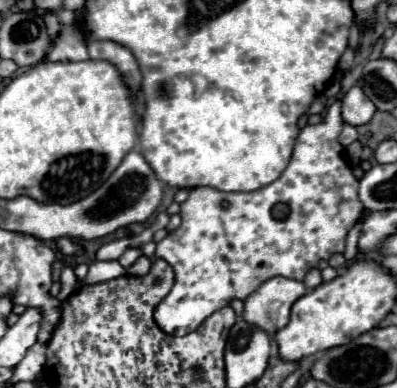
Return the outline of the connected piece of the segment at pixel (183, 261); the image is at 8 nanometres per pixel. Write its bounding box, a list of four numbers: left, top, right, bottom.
[154,103,362,335]

